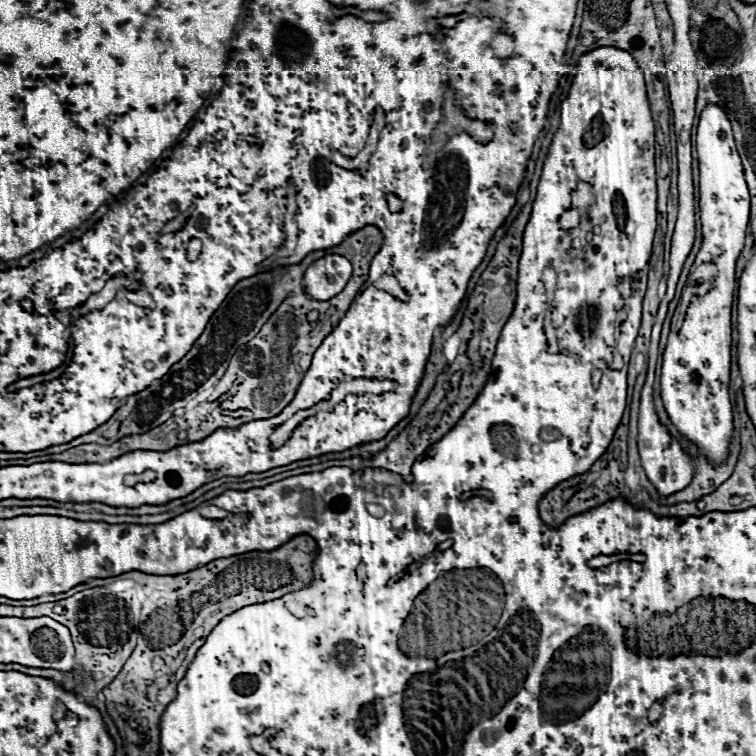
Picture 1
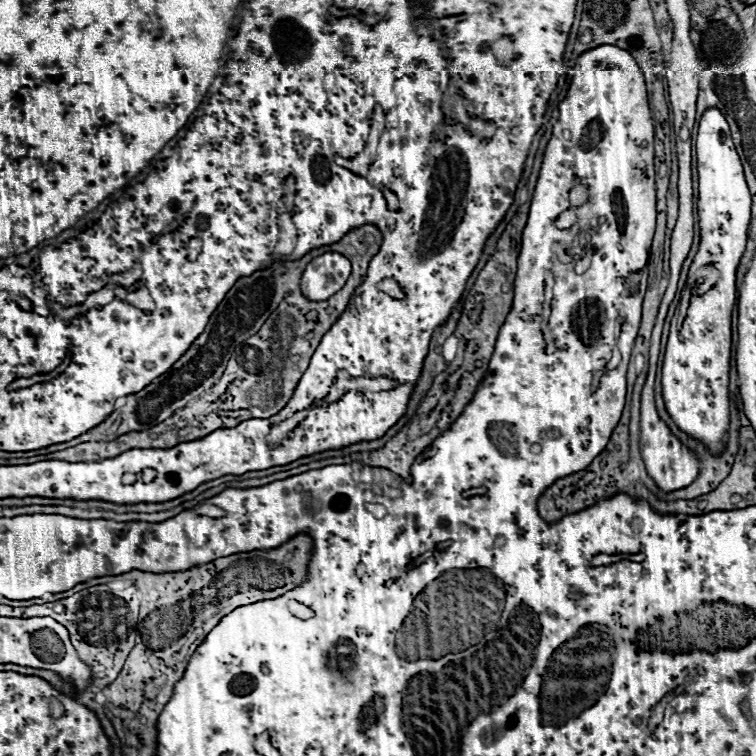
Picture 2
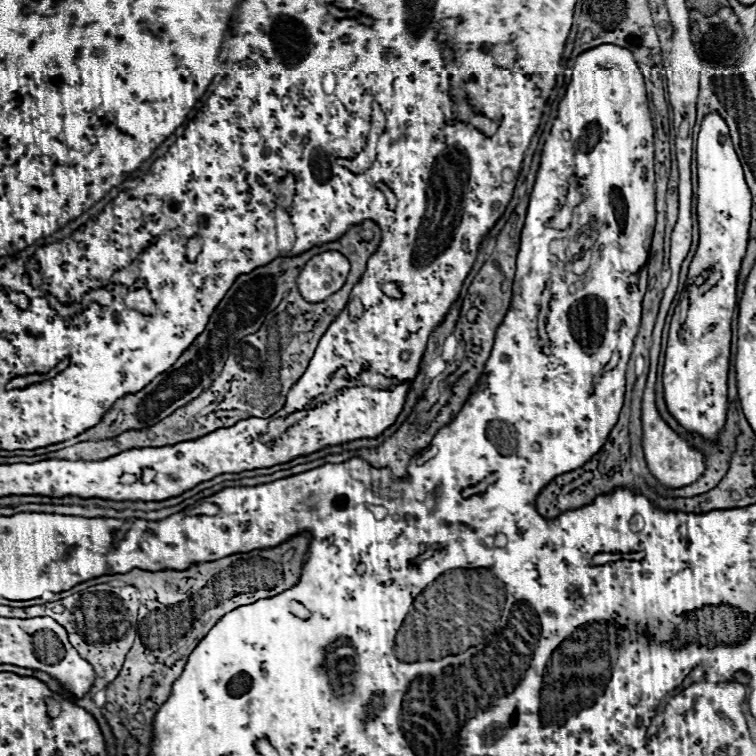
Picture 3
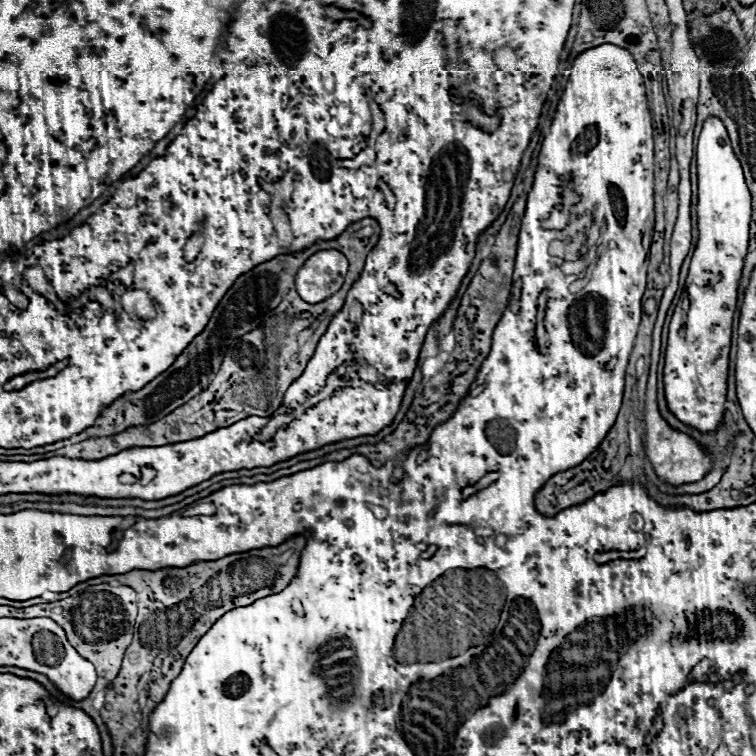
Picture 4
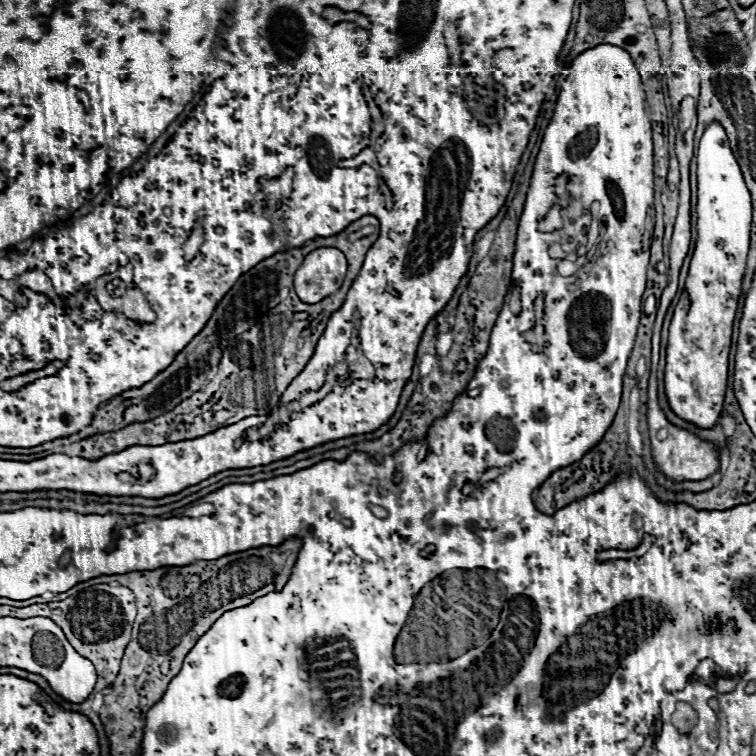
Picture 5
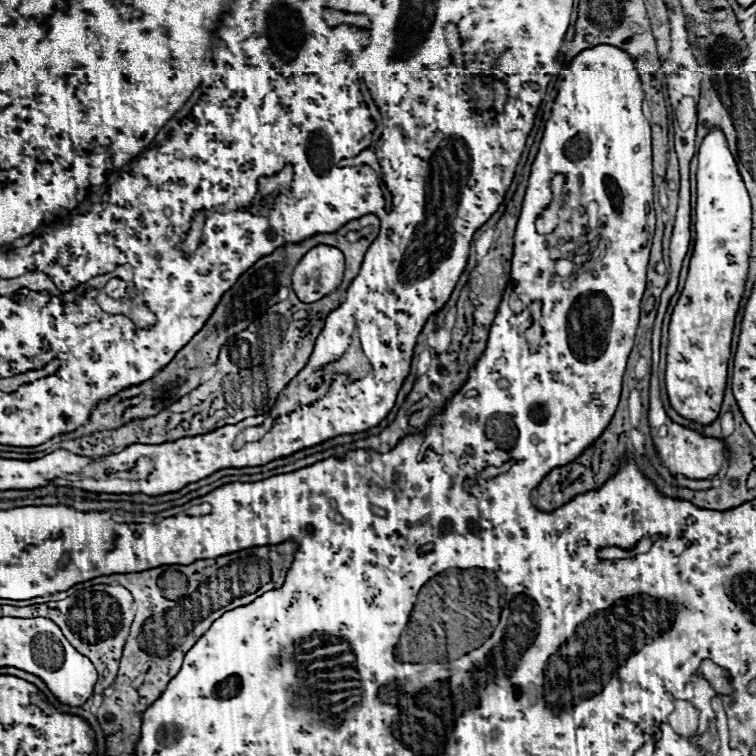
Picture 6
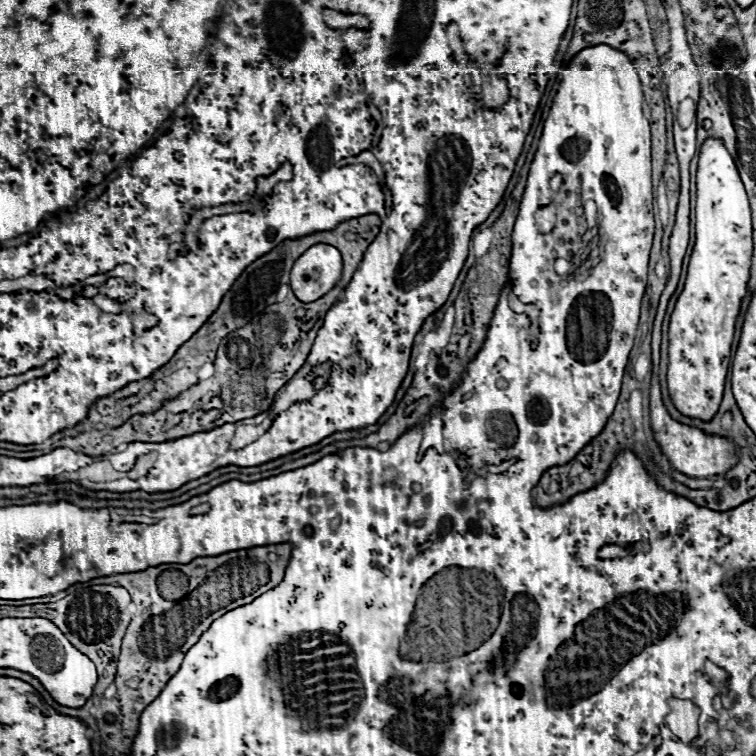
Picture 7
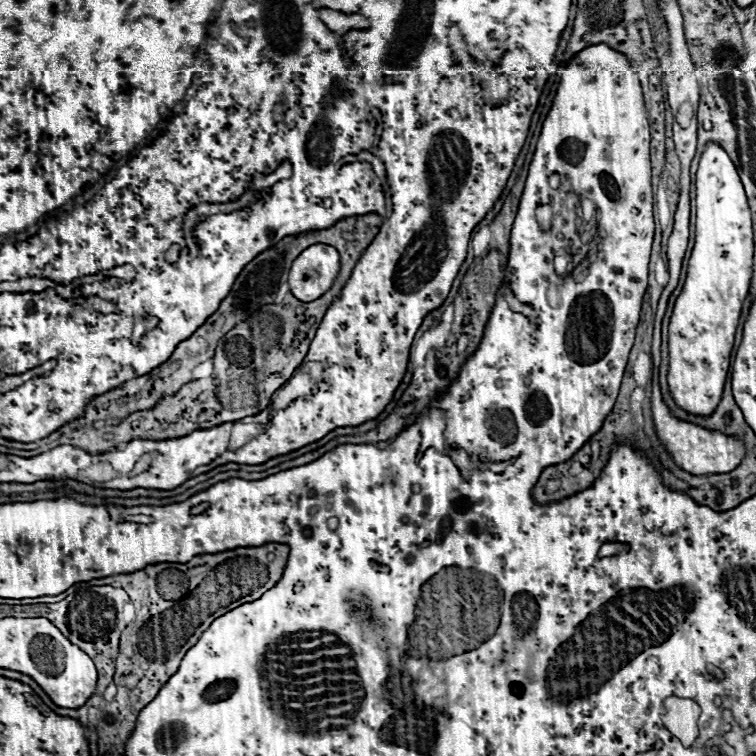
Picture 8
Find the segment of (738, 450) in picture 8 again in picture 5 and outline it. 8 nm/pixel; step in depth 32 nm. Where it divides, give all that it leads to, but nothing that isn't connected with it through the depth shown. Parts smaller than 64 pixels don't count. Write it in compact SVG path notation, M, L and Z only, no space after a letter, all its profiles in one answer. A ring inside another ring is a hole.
M656 378L648 382L648 402L646 402L646 422L648 422L648 438L650 438L650 452L658 466L658 470L670 478L672 482L682 480L704 480L712 472L718 470L718 452L712 444L696 438L692 432L686 432L678 426L672 426L660 410L658 404L658 382Z

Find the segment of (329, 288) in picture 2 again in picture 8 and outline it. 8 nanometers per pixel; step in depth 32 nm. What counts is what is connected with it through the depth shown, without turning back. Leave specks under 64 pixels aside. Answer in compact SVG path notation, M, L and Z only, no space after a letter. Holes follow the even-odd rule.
M328 244L306 248L290 268L290 290L302 302L318 300L330 290L340 272L340 254Z

